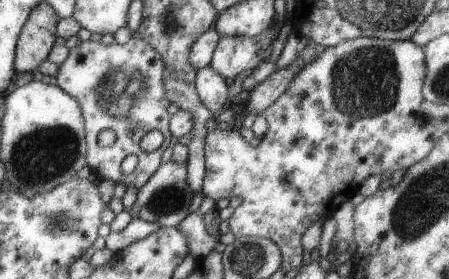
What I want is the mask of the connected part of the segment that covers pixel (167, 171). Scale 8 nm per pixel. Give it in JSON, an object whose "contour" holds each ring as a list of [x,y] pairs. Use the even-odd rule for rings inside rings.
{"contour":[[[167,162],[160,165],[154,171],[154,175],[140,187],[136,201],[128,213],[130,213],[132,219],[158,223],[160,228],[178,227],[179,223],[188,215],[194,196],[194,191],[192,191],[192,187],[188,183],[188,162]]]}

